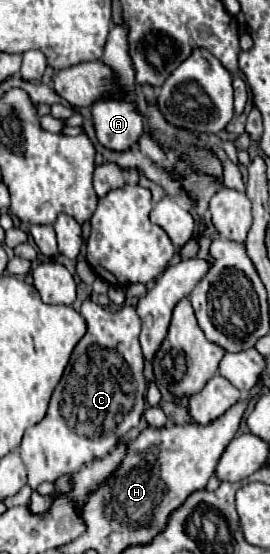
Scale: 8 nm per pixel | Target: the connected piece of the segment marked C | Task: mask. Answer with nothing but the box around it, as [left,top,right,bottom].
[19,301,147,487]

